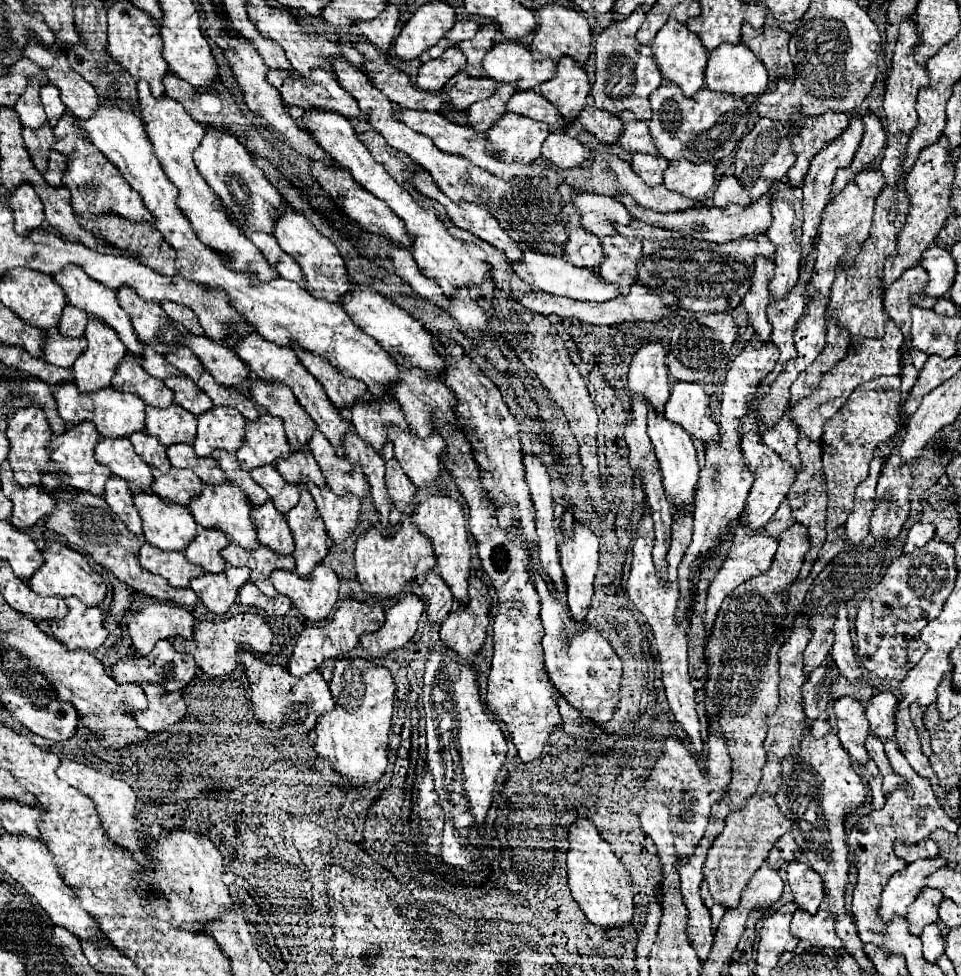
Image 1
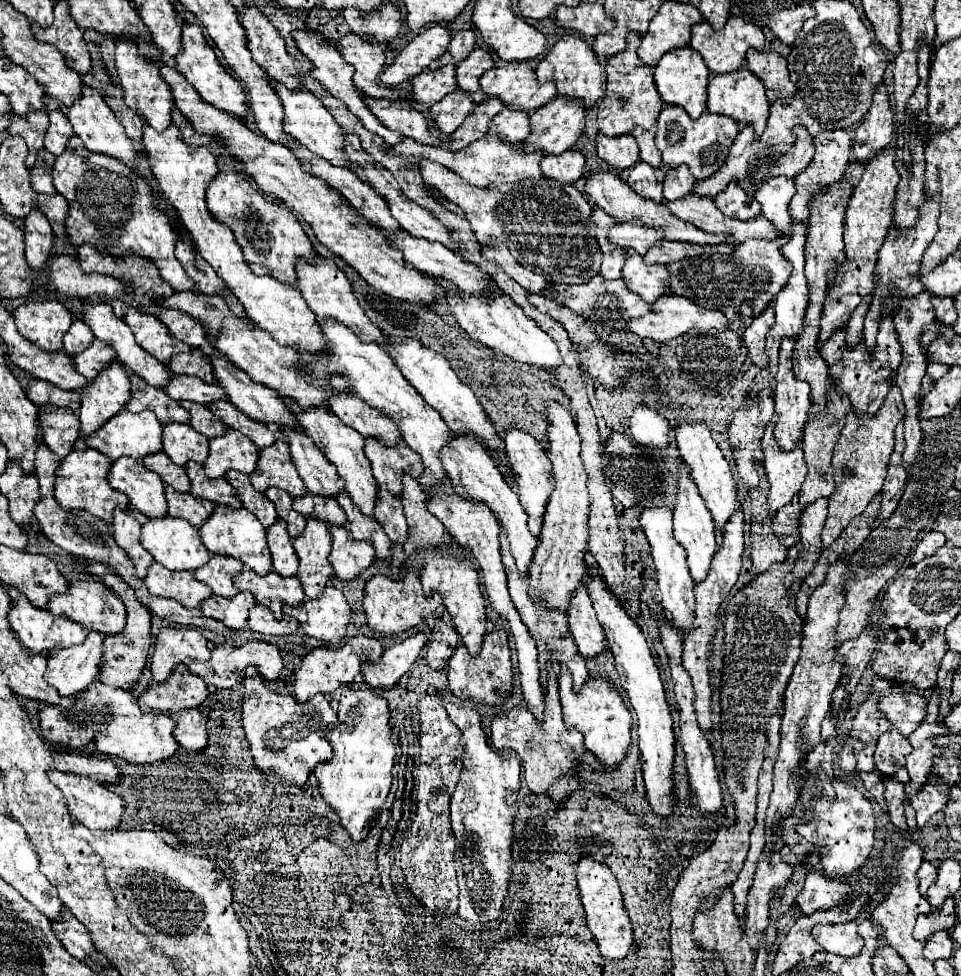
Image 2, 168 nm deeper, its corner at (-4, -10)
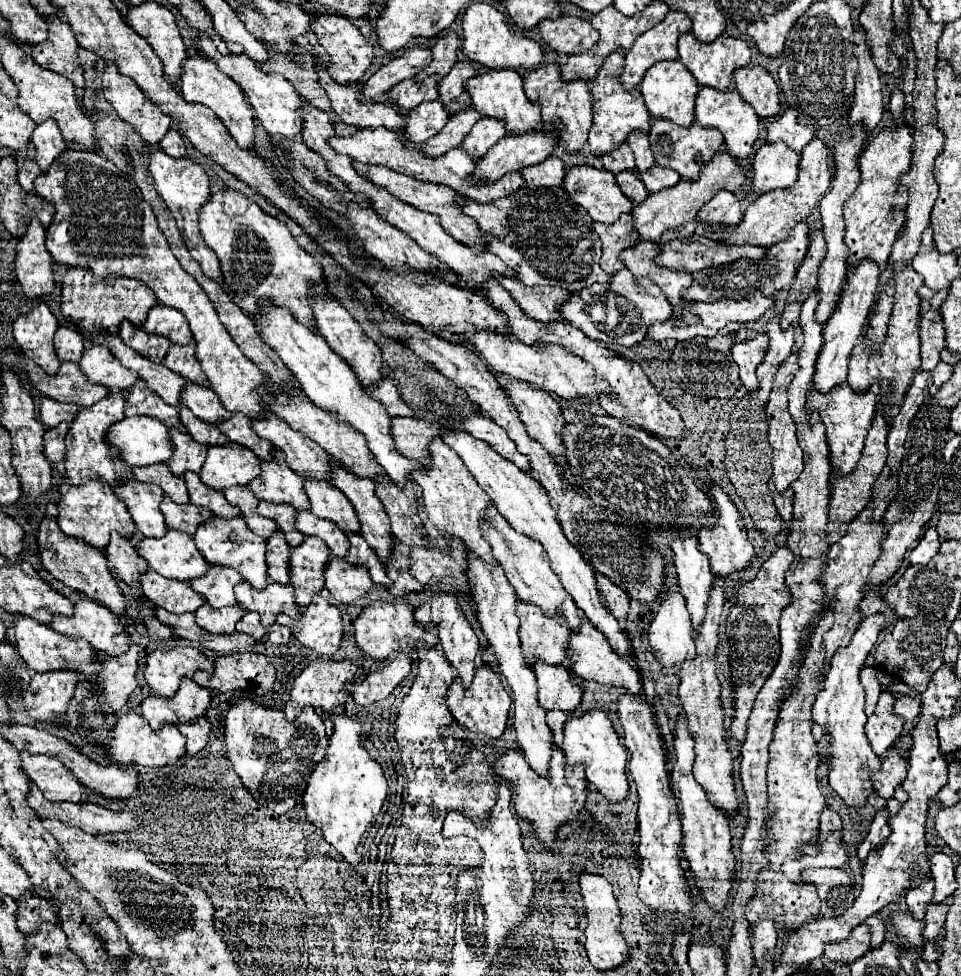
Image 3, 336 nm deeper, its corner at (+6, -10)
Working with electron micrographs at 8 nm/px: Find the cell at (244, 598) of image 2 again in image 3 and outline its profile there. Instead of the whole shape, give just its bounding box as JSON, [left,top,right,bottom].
[195,603,243,635]

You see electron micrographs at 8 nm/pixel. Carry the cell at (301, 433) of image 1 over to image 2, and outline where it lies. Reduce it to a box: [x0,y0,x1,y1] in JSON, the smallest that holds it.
[279,427,345,497]

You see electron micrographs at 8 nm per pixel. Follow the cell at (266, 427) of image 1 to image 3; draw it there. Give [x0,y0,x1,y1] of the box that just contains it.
[249,451,311,511]

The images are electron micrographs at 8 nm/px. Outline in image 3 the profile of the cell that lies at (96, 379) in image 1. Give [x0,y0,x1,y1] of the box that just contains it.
[65,393,133,487]

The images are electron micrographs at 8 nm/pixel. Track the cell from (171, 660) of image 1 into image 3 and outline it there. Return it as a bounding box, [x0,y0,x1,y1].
[141,679,213,729]

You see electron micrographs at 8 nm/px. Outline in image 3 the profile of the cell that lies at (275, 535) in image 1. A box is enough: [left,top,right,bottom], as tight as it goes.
[267,531,291,585]

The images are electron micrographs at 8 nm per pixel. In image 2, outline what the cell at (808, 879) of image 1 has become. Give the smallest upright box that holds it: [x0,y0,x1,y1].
[795,871,849,915]

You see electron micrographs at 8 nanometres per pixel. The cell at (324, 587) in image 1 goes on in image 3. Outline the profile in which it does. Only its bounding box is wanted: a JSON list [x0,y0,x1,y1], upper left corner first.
[277,595,343,657]

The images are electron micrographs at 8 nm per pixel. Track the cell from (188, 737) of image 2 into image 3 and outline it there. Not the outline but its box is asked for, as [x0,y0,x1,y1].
[177,717,211,755]

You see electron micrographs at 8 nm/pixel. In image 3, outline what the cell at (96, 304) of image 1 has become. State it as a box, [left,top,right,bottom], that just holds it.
[103,335,185,407]

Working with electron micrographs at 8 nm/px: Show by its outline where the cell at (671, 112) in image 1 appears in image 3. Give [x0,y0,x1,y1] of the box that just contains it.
[649,119,723,181]

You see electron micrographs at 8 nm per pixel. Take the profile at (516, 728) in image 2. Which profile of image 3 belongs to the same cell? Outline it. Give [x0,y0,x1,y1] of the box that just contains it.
[495,749,587,851]

